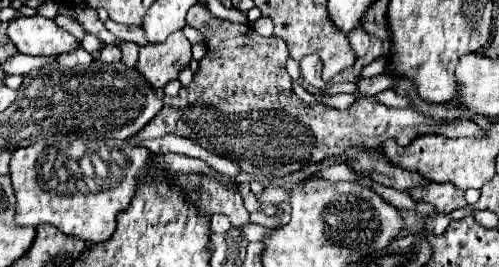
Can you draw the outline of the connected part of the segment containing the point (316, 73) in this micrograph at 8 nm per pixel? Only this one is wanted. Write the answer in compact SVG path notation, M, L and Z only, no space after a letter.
M306 56L302 62L300 62L300 70L302 70L302 76L304 80L316 88L316 90L324 90L326 82L322 80L322 64L320 64L320 58L318 56Z

